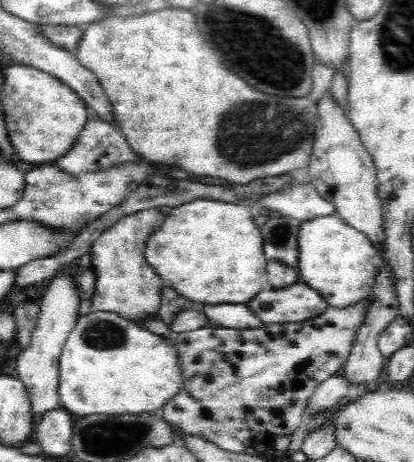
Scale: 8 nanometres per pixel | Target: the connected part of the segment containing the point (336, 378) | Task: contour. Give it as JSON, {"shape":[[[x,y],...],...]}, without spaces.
{"shape":[[[334,373],[317,386],[307,410],[312,414],[320,414],[328,407],[336,405],[347,390],[350,390],[350,381],[344,375]]]}

